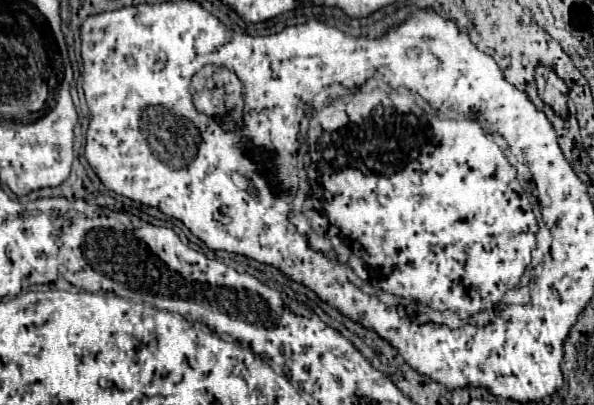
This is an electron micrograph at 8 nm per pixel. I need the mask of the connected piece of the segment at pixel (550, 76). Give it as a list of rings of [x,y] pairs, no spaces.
[[[546,65],[536,67],[536,85],[538,93],[544,103],[548,103],[558,115],[568,115],[568,105],[566,105],[566,95],[568,87],[566,83]]]

